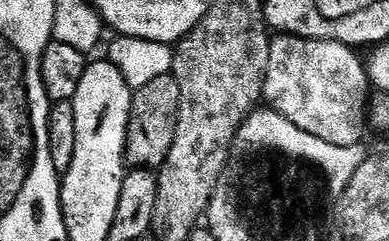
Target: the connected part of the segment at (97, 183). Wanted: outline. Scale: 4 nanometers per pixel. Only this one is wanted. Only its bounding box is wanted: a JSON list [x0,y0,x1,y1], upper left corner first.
[60,59,134,201]

